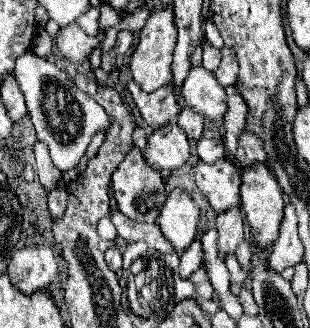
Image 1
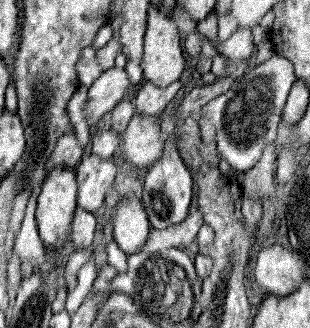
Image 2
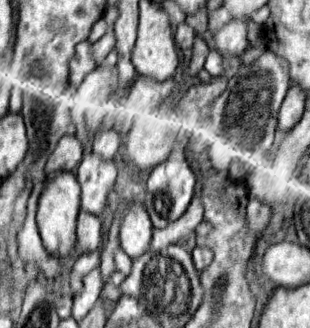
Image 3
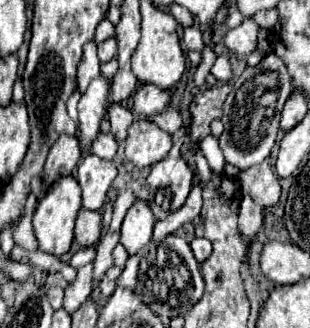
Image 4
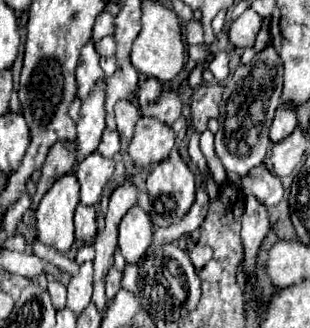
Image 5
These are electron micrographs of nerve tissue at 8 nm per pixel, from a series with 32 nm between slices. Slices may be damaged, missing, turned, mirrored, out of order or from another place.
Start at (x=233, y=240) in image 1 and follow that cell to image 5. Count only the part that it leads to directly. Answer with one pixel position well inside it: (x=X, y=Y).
(x=85, y=219)

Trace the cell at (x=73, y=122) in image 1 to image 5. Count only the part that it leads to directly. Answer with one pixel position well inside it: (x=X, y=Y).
(x=247, y=108)

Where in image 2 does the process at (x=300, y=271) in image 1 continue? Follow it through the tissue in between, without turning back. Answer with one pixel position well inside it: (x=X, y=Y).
(x=15, y=266)

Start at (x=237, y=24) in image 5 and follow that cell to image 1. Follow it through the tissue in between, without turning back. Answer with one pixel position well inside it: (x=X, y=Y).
(x=73, y=44)

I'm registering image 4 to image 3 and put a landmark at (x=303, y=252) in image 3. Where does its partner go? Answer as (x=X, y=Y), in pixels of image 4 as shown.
(x=296, y=253)

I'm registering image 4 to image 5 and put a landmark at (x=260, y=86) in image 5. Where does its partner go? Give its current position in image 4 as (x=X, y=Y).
(x=267, y=84)

